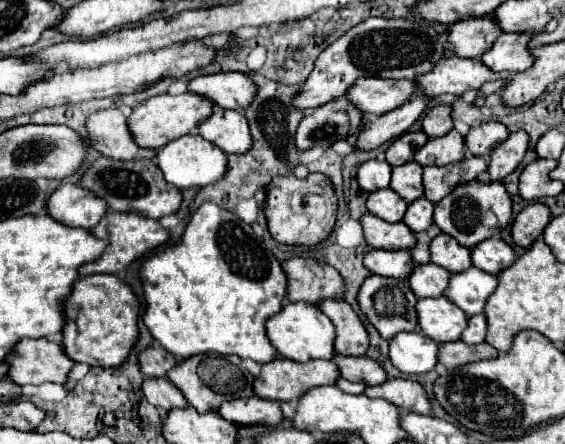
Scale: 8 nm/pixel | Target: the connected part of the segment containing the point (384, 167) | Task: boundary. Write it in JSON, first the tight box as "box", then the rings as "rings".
{"box":[358,160,392,192],"rings":[[[368,160],[358,168],[358,184],[366,192],[390,186],[392,166],[386,160]]]}

